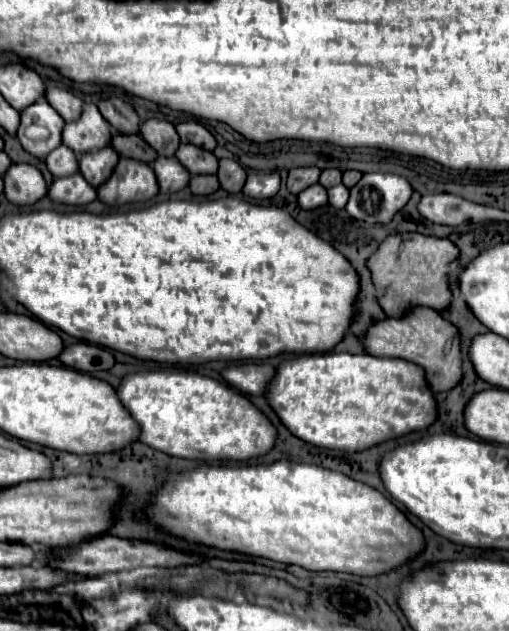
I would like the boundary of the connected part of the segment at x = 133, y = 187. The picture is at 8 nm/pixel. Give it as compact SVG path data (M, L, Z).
M119 157L111 177L97 189L97 197L107 205L123 205L133 201L147 201L157 191L159 185L151 165Z

